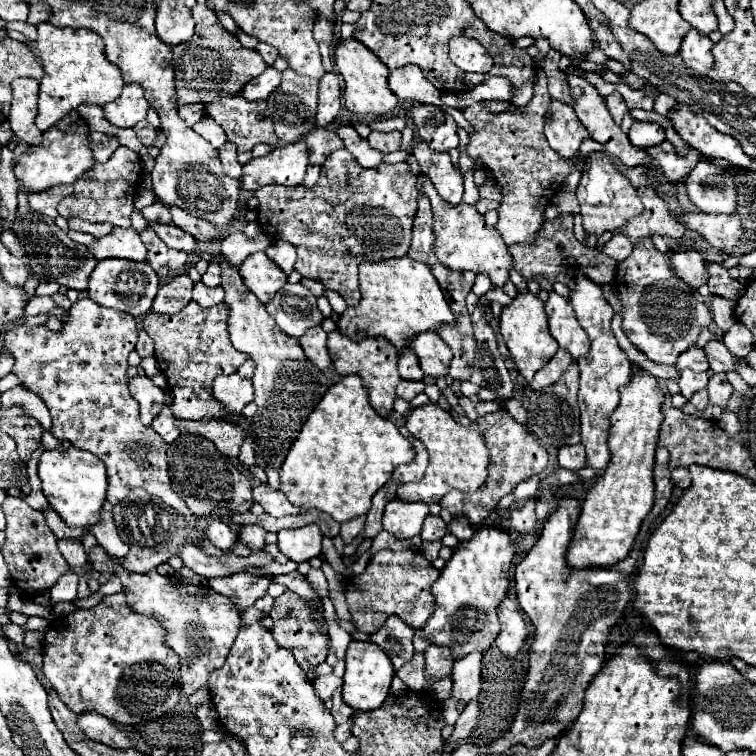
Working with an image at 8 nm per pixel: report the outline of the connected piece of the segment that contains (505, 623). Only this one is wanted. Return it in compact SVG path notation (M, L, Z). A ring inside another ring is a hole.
M506 598L500 604L498 618L500 618L500 634L496 638L496 646L504 656L516 658L516 654L522 650L524 642L532 634L532 628L530 624L526 626L520 606L510 598Z

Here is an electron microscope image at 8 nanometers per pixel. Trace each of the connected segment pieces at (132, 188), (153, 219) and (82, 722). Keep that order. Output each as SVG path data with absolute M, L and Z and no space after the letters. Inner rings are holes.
M120 146L108 162L96 164L86 174L86 178L82 178L74 184L74 192L60 202L60 216L62 218L78 216L88 222L110 222L114 226L128 228L130 216L134 210L134 198L138 192L136 186L140 182L140 176L142 176L140 156L134 150Z
M150 204L146 208L140 210L140 214L144 216L144 220L150 224L168 224L170 222L170 212L168 208L164 208L162 204Z
M88 712L88 714L78 714L78 726L84 730L84 734L100 744L106 744L116 750L128 750L132 748L132 740L108 718Z

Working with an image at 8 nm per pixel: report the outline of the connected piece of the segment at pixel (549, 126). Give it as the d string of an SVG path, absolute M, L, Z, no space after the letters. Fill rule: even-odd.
M552 100L550 114L552 118L544 126L550 148L556 150L562 158L572 158L578 152L582 140L588 138L588 130L576 118L574 110L558 100Z

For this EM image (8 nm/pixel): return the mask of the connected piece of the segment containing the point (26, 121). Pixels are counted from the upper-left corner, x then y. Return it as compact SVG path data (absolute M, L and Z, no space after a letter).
M16 78L12 82L12 88L14 100L8 116L10 128L22 142L40 144L42 132L34 124L38 114L38 82L32 78Z

